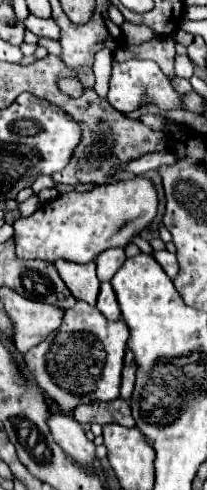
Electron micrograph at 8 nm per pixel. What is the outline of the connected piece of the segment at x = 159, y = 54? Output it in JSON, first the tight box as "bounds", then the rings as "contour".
{"bounds":[113,37,175,79],"contour":[[[153,37],[151,41],[145,41],[141,45],[123,45],[113,53],[113,59],[117,63],[129,61],[129,59],[151,59],[155,61],[161,71],[169,79],[175,79],[175,41],[173,37]]]}

